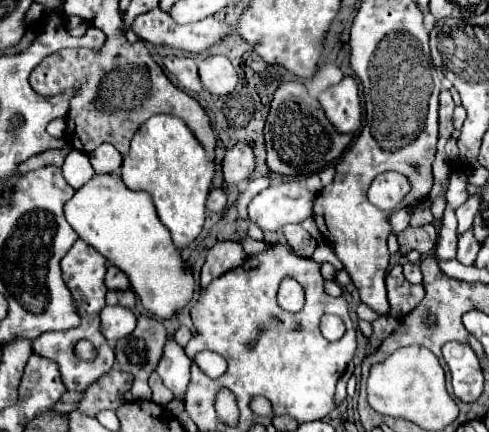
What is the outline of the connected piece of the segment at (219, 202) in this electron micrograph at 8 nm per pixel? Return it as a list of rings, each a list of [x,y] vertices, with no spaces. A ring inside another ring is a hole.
[[[212,189],[212,191],[210,191],[210,195],[208,195],[208,201],[206,201],[208,211],[218,213],[218,211],[222,211],[222,209],[224,209],[224,205],[226,205],[226,193],[224,193],[224,191],[220,191],[220,189]]]

